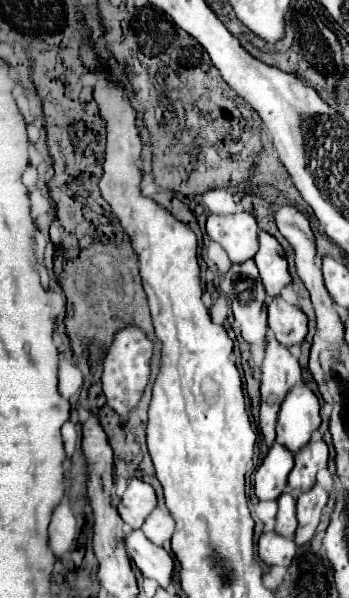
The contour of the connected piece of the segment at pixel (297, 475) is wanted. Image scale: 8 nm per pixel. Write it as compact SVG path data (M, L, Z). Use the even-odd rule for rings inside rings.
M324 440L310 442L296 454L296 464L288 476L288 486L292 490L306 492L316 484L318 470L328 466L328 446Z

